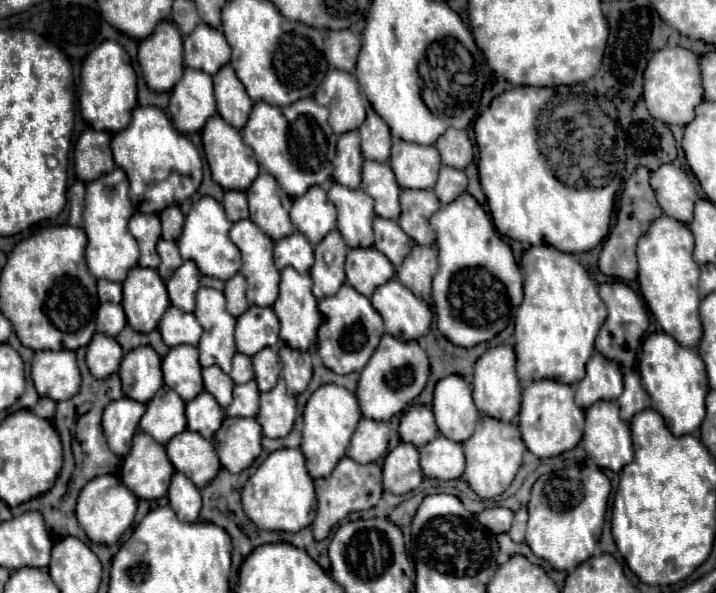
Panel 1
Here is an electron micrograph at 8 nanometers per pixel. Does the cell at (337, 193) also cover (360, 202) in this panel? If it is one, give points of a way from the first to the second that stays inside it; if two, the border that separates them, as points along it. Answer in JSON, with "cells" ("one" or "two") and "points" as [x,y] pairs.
{"cells":"one","points":[[349,198]]}

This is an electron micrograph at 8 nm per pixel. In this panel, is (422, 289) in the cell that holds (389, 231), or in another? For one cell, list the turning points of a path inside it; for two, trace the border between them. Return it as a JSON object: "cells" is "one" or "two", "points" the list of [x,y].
{"cells":"two","points":[[396,268],[399,268],[403,264],[405,257],[407,257],[407,255],[411,252],[411,249],[413,248],[414,244]]}

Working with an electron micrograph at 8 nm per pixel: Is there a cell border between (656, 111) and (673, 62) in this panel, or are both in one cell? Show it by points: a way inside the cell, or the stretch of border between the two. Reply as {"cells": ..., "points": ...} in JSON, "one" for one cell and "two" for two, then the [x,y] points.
{"cells":"one","points":[[675,89]]}

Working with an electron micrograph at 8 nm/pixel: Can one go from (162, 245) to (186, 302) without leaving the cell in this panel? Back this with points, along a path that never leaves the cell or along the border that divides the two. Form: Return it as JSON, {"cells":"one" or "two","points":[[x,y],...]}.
{"cells":"two","points":[[166,282],[168,281],[168,278],[171,278],[171,275],[175,272],[175,269],[178,269],[184,263],[184,261]]}

